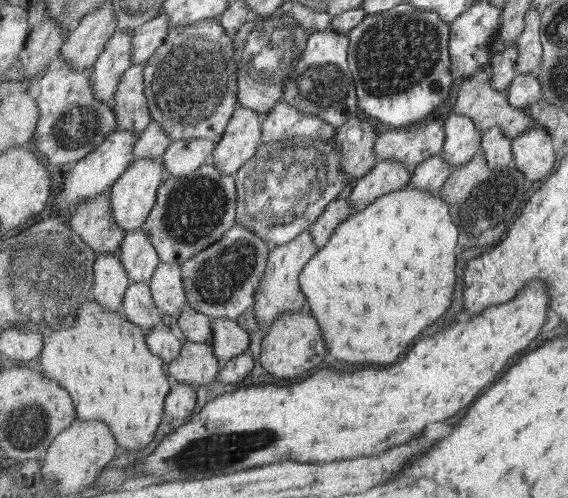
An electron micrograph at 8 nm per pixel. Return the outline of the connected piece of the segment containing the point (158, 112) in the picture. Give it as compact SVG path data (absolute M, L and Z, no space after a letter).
M221 17L203 19L192 26L175 26L163 46L147 62L144 70L145 95L152 121L157 122L172 143L189 138L207 138L218 143L226 132L233 114L239 107L237 98L237 62L234 39L221 24Z

